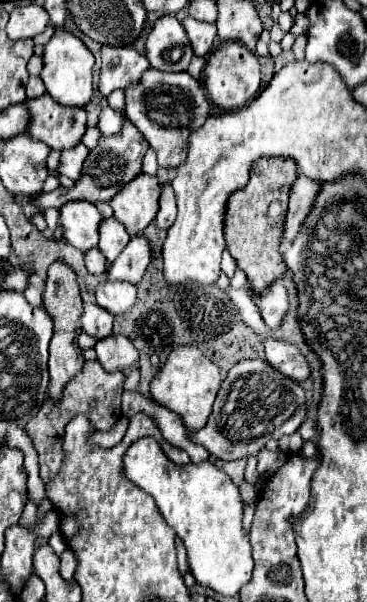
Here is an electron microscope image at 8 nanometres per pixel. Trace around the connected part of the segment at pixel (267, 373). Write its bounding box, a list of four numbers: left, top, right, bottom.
[189,359,305,459]

